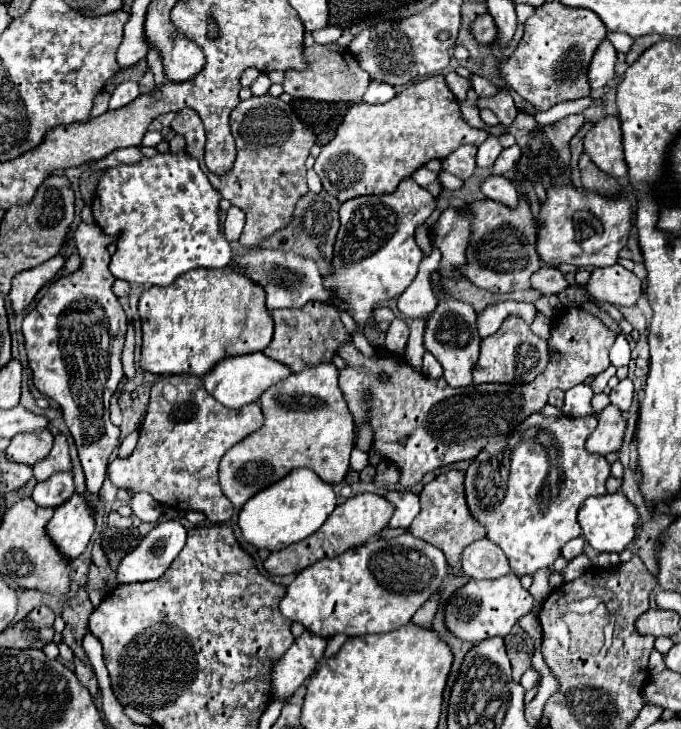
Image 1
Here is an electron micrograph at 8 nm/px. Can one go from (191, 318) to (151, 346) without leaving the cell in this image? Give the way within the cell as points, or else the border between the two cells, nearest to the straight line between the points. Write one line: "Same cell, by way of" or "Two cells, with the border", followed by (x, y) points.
Same cell, by way of (175, 343), (163, 343)

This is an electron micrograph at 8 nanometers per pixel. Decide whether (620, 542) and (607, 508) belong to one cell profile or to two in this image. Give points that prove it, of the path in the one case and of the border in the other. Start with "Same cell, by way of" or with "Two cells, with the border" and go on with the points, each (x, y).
Same cell, by way of (610, 525)

